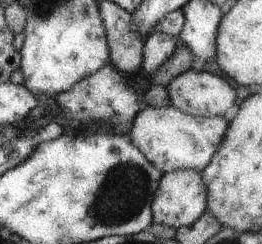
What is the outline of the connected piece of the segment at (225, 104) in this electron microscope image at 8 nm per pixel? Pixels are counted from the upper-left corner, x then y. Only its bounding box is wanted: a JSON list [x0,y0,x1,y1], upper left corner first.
[166,68,236,117]

